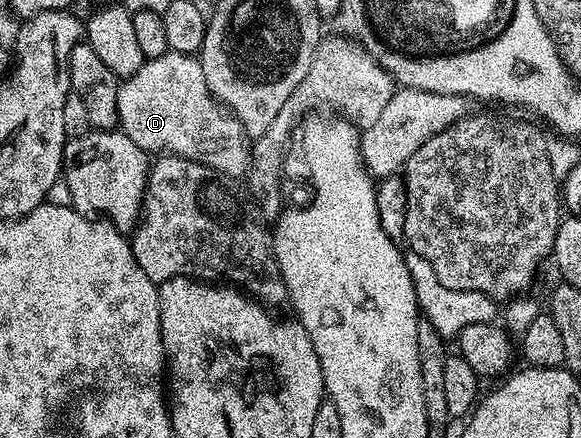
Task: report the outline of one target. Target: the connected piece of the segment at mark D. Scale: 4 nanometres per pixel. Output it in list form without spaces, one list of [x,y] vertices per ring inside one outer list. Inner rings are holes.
[[[168,51],[166,55],[146,60],[137,73],[120,82],[117,113],[118,130],[126,133],[133,145],[152,156],[175,155],[178,159],[188,159],[237,180],[242,180],[251,167],[252,140],[234,113],[218,103],[213,93],[209,93],[209,85],[205,85],[205,73],[201,73],[201,65],[194,55]]]

